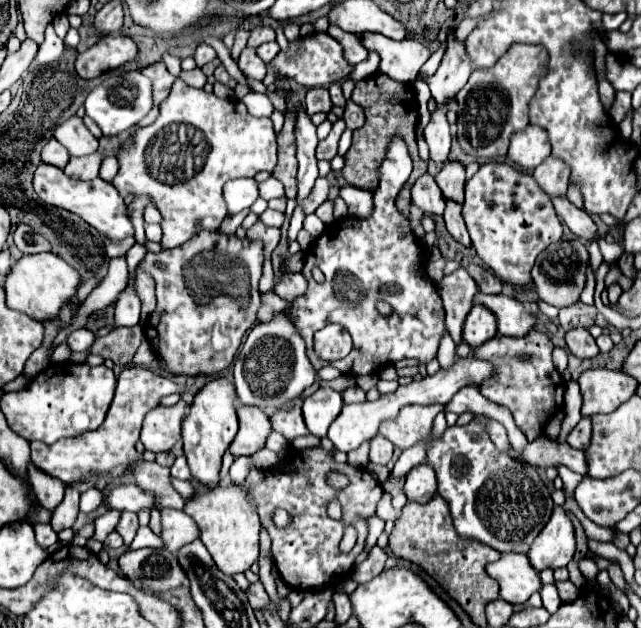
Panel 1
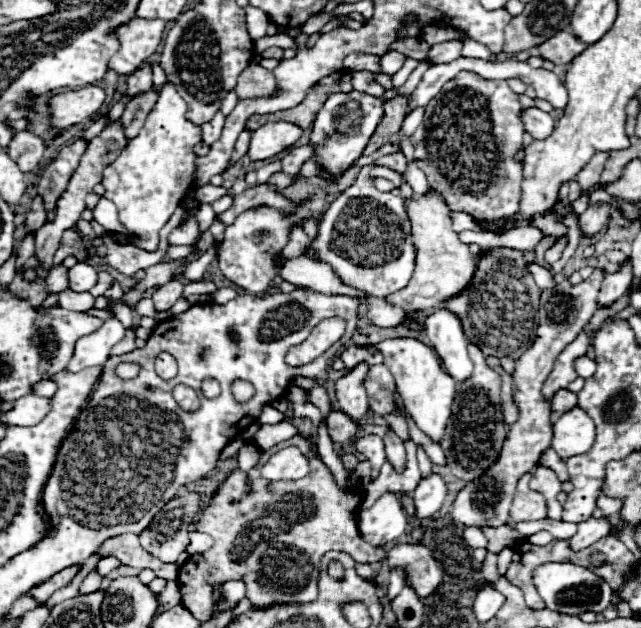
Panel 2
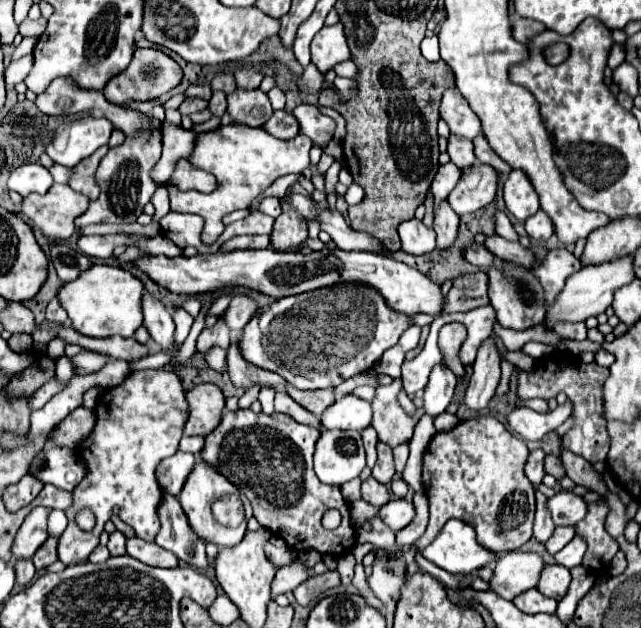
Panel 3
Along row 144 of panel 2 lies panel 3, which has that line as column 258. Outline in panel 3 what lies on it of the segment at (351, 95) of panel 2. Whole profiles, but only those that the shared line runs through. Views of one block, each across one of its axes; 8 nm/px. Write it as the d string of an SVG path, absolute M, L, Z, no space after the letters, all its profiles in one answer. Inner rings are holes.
M334 284L332 288L286 296L272 302L272 314L266 314L266 308L260 308L242 330L242 356L258 368L280 374L300 390L336 388L346 378L372 370L382 354L412 326L412 316L388 308L374 288L368 288L366 284L356 286Z

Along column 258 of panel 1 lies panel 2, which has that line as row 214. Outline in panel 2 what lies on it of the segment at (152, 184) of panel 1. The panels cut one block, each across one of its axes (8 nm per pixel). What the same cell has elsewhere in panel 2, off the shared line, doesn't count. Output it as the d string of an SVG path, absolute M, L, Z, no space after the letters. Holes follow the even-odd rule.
M168 82L158 94L140 134L132 138L116 162L104 170L104 198L116 204L120 222L134 232L138 238L136 246L144 250L156 250L160 228L180 206L184 194L194 186L192 172L196 168L196 154L192 148L202 142L202 130L186 120L186 110L186 102Z

